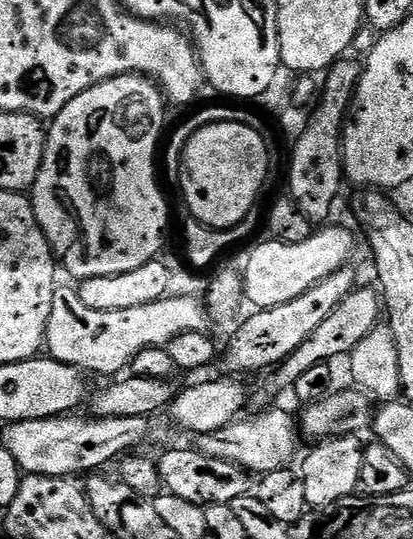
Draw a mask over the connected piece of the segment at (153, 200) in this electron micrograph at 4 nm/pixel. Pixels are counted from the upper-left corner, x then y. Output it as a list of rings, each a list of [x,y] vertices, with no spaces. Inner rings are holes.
[[[115,76],[113,80],[104,80],[95,84],[90,90],[78,94],[74,102],[65,106],[51,121],[46,132],[44,157],[35,184],[30,189],[32,209],[50,242],[56,259],[76,282],[85,280],[104,280],[108,276],[121,276],[127,272],[138,270],[138,266],[146,266],[146,262],[157,259],[161,255],[160,247],[164,244],[164,231],[168,228],[168,204],[160,193],[160,184],[156,181],[156,147],[160,144],[160,135],[164,132],[164,104],[166,97],[159,84],[146,76]]]

